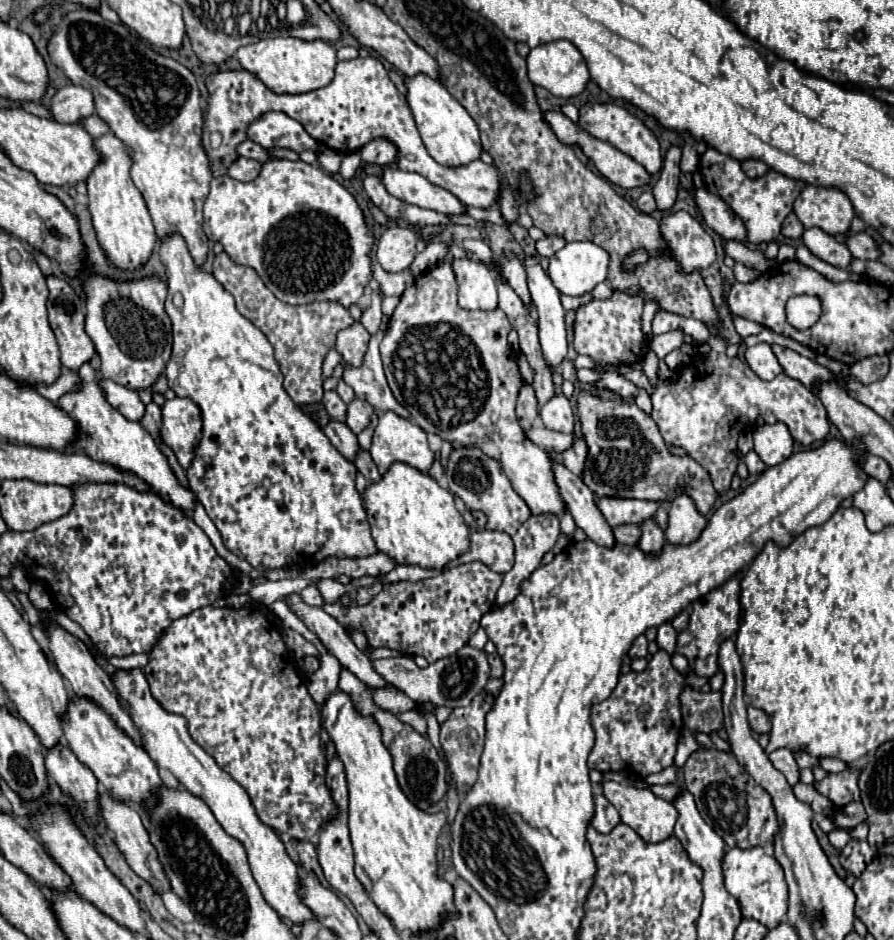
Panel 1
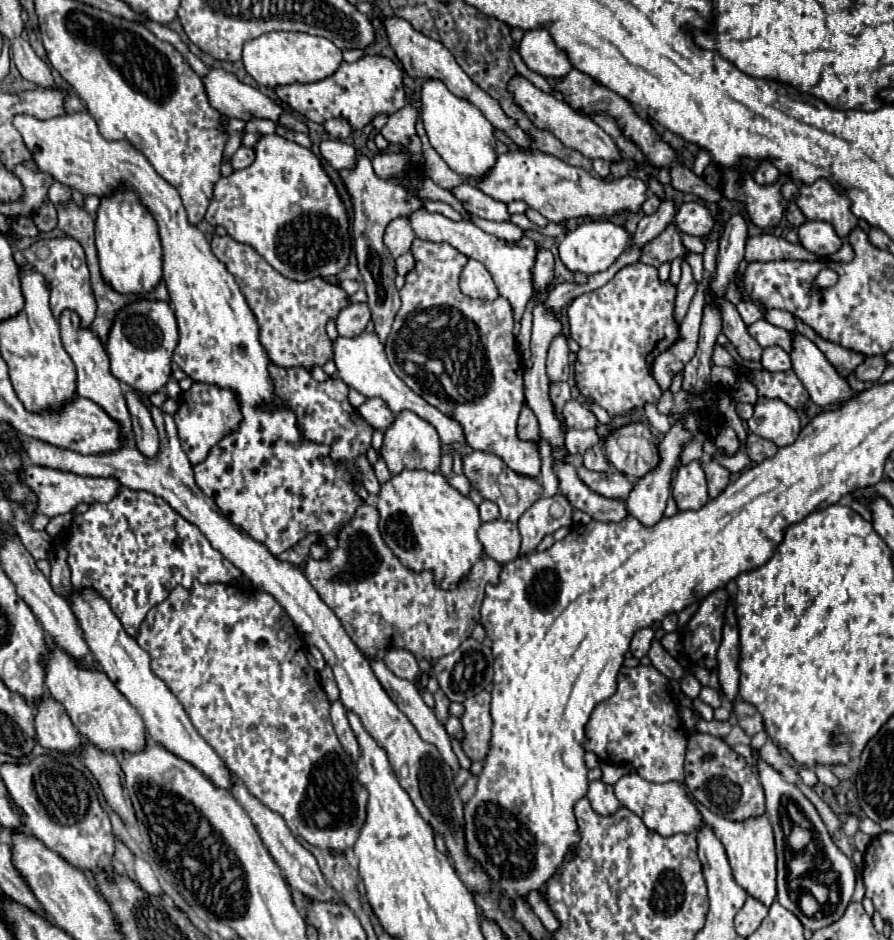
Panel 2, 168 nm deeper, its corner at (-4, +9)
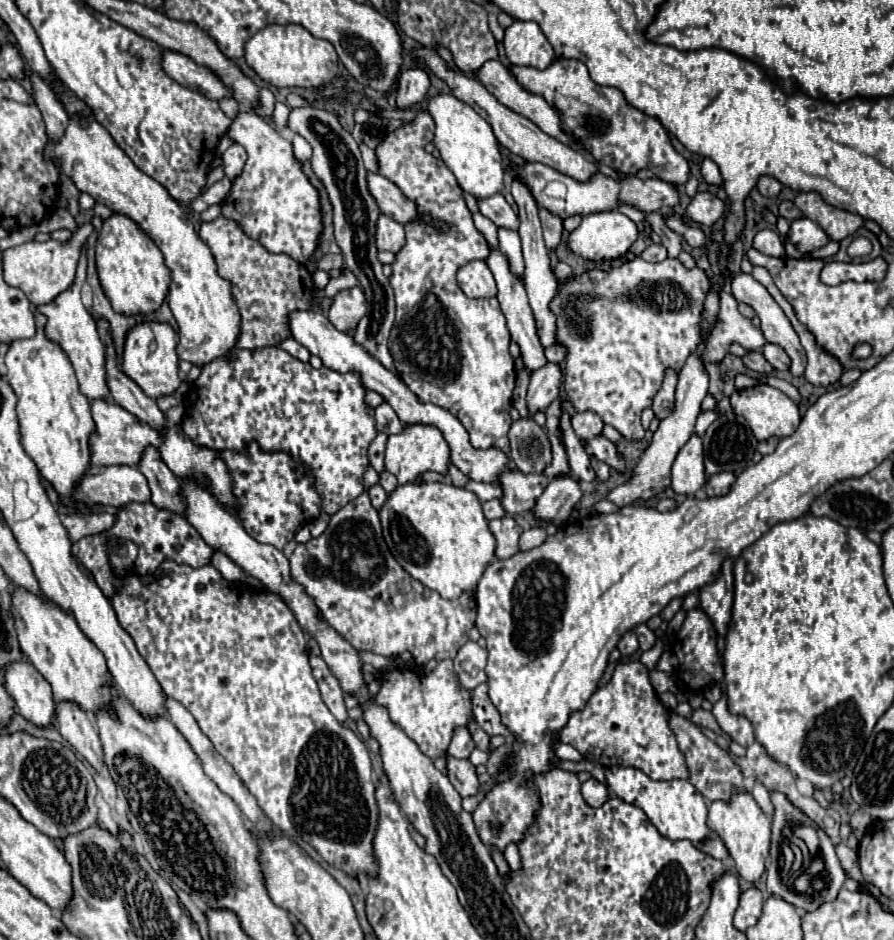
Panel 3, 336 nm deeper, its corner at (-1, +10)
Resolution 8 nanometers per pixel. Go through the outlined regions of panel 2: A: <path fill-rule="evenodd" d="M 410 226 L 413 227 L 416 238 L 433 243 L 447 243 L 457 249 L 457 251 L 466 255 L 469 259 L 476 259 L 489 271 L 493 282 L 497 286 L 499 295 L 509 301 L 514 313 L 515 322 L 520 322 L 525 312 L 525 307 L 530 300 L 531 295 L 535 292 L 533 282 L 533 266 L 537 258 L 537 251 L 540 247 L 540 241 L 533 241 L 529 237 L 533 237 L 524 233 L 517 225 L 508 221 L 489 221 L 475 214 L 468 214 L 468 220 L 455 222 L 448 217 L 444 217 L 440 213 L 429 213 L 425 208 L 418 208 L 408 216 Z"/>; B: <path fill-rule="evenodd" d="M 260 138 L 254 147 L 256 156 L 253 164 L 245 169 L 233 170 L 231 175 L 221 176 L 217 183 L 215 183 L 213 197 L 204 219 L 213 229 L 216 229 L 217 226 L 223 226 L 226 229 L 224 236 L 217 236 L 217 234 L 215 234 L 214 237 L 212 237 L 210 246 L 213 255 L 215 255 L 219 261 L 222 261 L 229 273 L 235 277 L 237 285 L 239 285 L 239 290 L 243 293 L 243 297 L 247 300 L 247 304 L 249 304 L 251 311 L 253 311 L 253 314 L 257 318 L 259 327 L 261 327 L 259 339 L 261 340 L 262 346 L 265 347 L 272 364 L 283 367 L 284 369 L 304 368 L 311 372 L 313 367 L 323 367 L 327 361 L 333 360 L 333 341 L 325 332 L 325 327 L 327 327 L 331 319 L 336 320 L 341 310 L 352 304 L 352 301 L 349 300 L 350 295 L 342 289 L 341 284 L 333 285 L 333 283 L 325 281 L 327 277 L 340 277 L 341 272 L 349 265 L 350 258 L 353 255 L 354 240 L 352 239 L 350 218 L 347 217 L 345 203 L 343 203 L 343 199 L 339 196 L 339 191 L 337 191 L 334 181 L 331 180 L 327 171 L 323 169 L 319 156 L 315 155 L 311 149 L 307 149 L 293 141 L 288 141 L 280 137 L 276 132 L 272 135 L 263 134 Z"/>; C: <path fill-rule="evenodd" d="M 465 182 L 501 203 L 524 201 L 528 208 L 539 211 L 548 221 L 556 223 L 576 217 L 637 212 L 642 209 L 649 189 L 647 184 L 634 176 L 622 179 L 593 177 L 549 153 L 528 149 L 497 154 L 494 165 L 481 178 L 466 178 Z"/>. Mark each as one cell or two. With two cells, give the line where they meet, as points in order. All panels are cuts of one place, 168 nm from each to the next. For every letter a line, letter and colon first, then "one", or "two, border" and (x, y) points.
A: two, border (468, 220), (486, 232), (504, 240), (516, 240), (526, 234)
B: two, border (226, 234), (234, 240), (252, 246), (286, 278), (297, 282), (314, 276), (324, 279)
C: one

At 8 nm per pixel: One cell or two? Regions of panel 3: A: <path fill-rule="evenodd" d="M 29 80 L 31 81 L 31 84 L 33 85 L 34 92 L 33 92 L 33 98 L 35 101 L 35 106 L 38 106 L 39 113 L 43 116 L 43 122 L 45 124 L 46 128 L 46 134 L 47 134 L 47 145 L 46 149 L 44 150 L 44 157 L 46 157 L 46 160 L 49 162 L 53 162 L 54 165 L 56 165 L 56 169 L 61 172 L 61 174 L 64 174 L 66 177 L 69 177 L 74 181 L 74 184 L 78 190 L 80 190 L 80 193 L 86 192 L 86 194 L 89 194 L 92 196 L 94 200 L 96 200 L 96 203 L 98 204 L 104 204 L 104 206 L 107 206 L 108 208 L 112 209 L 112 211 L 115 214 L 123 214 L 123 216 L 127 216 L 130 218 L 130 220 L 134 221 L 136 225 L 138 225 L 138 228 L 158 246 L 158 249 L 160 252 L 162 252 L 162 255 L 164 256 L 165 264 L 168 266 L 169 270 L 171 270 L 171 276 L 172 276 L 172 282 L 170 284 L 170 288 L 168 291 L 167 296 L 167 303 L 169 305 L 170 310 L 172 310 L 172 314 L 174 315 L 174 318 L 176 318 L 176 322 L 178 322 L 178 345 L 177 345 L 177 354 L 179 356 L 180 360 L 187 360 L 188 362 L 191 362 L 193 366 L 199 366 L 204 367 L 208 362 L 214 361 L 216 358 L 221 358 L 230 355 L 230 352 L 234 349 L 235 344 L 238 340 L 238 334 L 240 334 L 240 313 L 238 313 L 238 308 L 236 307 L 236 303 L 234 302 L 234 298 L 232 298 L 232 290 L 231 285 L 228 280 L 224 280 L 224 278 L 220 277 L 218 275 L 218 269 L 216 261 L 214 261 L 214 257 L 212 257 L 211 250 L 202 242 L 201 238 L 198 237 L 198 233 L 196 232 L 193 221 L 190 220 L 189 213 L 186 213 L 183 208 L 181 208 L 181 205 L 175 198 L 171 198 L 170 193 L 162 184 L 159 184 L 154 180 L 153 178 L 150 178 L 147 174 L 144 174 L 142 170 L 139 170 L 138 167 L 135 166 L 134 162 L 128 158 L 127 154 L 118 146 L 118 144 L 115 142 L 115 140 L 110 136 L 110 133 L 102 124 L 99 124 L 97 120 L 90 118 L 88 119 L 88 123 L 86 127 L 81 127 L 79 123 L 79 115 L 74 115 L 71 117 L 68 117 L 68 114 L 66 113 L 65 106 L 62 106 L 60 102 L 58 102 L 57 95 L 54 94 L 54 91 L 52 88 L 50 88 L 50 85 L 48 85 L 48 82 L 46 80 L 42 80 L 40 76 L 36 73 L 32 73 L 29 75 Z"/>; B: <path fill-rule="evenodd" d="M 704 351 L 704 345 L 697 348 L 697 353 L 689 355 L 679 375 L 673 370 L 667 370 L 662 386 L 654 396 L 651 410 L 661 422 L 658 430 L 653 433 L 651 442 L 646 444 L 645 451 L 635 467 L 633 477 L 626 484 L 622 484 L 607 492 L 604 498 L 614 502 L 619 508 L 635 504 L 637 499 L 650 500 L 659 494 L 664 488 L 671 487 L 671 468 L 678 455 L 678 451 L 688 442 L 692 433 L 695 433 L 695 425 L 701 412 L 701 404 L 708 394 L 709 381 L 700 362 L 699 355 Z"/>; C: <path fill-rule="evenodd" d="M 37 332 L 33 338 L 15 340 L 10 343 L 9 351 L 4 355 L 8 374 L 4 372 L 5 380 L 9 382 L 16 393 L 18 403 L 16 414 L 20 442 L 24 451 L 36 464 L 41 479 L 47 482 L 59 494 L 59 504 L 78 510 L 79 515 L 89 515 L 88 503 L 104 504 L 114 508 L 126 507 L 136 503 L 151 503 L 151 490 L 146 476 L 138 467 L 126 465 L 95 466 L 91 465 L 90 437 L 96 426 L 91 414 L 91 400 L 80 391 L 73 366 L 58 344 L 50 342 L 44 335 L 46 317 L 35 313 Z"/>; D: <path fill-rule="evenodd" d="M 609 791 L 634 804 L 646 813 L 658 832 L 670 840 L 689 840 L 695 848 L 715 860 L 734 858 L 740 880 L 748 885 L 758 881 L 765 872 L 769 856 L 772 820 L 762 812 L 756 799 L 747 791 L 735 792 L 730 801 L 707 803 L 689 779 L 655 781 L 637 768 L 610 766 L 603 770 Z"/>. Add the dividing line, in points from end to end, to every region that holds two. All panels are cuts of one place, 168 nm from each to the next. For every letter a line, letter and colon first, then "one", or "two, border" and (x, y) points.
A: two, border (70, 117), (61, 136), (55, 142), (47, 143)
B: two, border (677, 375), (673, 409), (661, 421)
C: two, border (91, 465), (77, 482), (72, 492), (75, 498), (87, 503)
D: two, border (708, 804), (706, 806), (706, 822), (719, 836), (728, 851)

